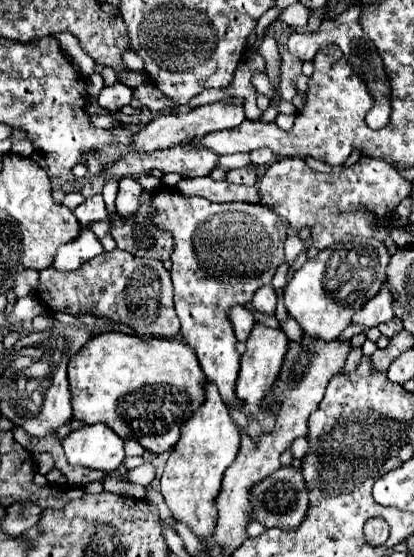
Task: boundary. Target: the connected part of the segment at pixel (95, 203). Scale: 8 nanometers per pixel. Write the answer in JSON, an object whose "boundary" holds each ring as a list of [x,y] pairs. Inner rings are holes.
{"boundary":[[[96,194],[96,196],[92,196],[92,198],[86,198],[86,200],[74,210],[74,214],[76,214],[82,230],[90,228],[90,224],[96,222],[96,220],[104,220],[104,218],[108,216],[108,212],[106,212],[102,194]]]}

